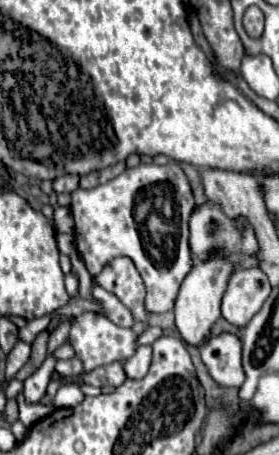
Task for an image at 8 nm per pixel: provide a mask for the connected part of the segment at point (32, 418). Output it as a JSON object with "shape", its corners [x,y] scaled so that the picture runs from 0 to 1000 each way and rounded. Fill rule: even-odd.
{"shape":[[[82,864],[65,866],[57,881],[68,895],[68,923],[97,941],[115,938],[197,899],[190,892],[151,892],[143,886],[100,888],[90,881]]]}

